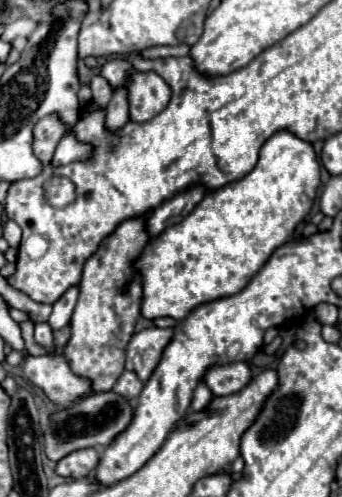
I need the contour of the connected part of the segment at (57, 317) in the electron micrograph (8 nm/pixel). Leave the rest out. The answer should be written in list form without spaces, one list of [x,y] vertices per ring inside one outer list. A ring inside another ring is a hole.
[[[73,285],[73,287],[69,287],[69,289],[53,303],[53,313],[51,313],[49,321],[47,321],[53,329],[61,329],[61,327],[65,327],[65,325],[69,323],[71,313],[73,313],[73,307],[75,307],[75,303],[77,303],[77,295],[79,295],[79,287]]]

